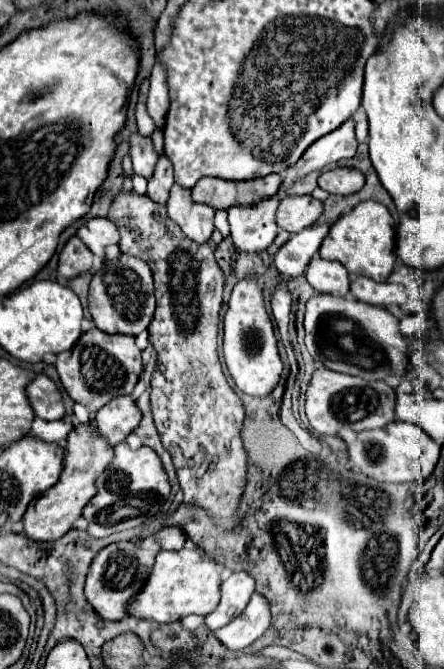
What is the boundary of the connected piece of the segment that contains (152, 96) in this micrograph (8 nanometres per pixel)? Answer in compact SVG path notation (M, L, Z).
M156 63L150 75L150 93L148 93L148 113L158 127L164 125L168 111L168 85L164 81L164 67Z

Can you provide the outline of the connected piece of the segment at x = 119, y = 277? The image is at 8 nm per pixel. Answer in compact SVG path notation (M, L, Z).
M120 255L118 259L104 261L104 265L94 273L88 295L88 309L96 327L104 333L126 333L138 335L144 331L154 317L154 285L150 267L136 257Z

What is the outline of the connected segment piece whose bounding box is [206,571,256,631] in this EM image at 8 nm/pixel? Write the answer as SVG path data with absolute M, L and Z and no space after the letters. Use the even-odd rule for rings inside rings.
M236 571L232 573L224 583L222 583L222 599L218 607L206 617L206 627L216 631L230 623L234 617L238 617L244 607L250 601L250 595L256 589L256 581L250 573L246 571Z

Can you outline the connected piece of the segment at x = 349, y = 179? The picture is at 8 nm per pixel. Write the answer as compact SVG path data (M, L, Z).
M338 167L332 171L326 171L318 177L318 185L336 195L352 195L364 187L364 175L358 169L352 167Z

